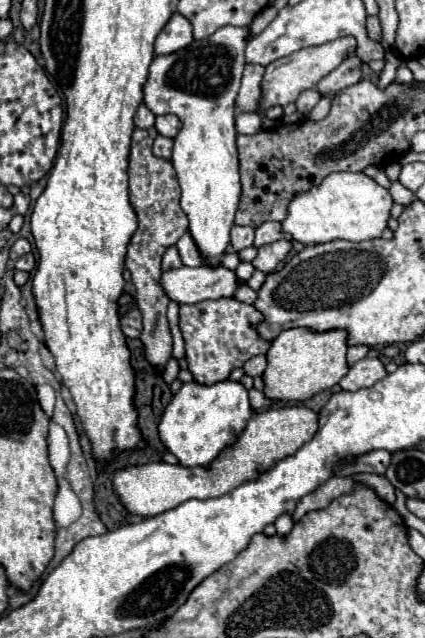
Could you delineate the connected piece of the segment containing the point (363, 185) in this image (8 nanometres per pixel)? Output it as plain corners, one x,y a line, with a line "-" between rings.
331,172
311,190
293,196
287,208
287,216
281,222
281,232
289,234
293,240
305,246
325,244
337,238
351,242
371,240
381,236
381,232
387,228
391,206
393,200
389,190
379,186
363,172

